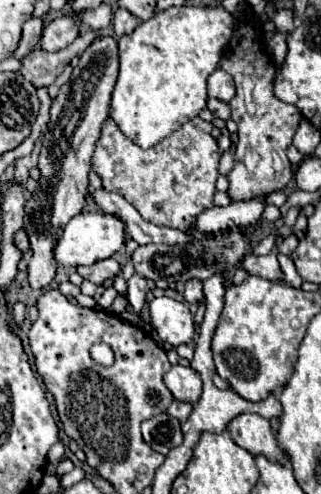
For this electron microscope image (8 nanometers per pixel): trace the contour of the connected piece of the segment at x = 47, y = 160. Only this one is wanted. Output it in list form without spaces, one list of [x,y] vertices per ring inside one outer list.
[[[114,37],[96,39],[82,55],[68,81],[60,87],[58,97],[50,109],[48,133],[42,139],[40,151],[40,181],[38,191],[26,203],[24,227],[32,245],[32,259],[28,261],[28,283],[32,289],[44,289],[52,283],[58,263],[50,253],[62,237],[62,229],[78,215],[88,197],[88,173],[94,145],[100,137],[100,127],[110,113],[110,93],[118,77],[118,43]]]

